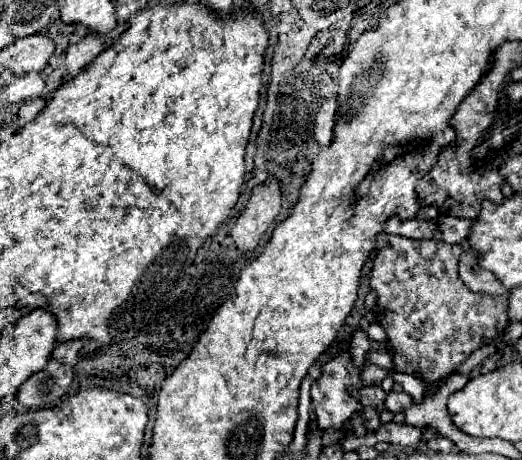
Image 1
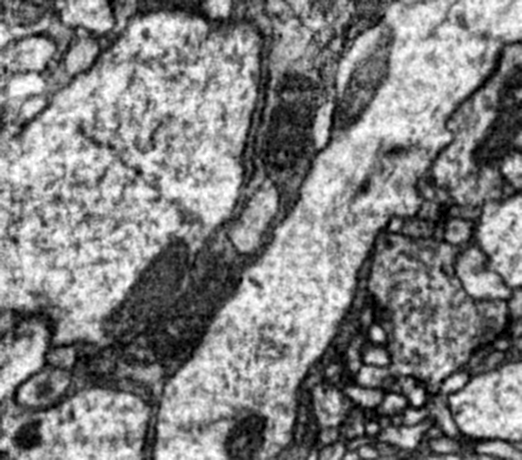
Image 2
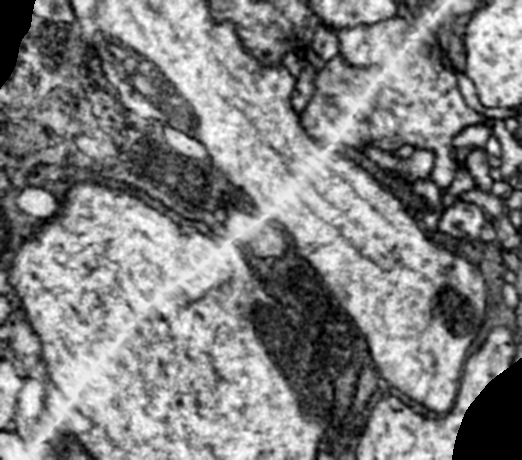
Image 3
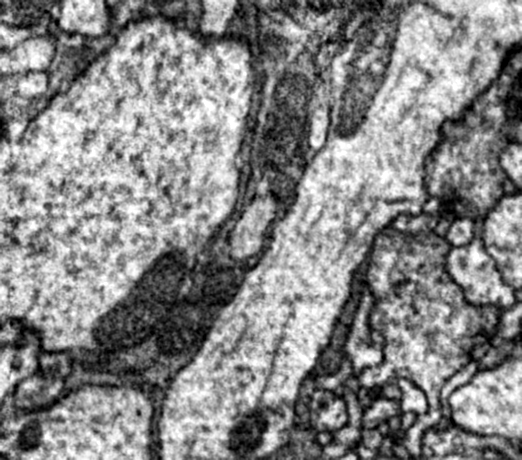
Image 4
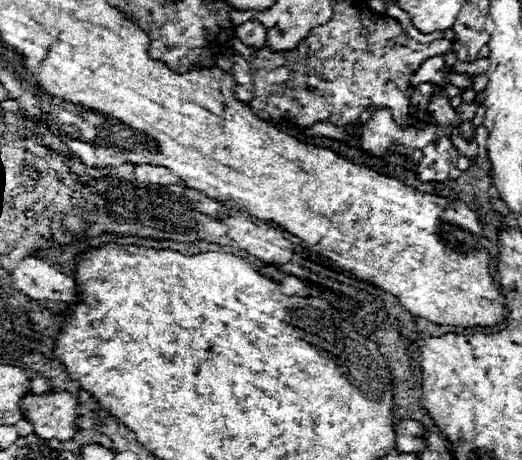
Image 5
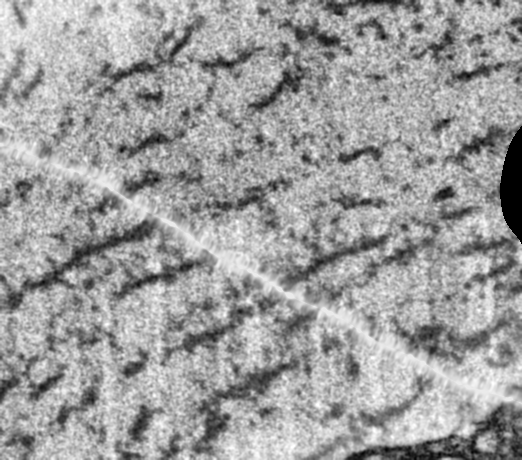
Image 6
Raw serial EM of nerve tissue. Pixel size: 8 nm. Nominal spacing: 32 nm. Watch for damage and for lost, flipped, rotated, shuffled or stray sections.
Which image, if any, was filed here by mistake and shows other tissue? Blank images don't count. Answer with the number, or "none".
6

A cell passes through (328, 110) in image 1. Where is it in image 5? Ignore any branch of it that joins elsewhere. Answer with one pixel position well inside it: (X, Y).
(145, 172)

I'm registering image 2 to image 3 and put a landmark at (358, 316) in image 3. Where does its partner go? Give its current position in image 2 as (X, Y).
(207, 344)

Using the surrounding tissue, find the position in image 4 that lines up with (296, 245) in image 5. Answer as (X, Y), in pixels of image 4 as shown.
(246, 266)

